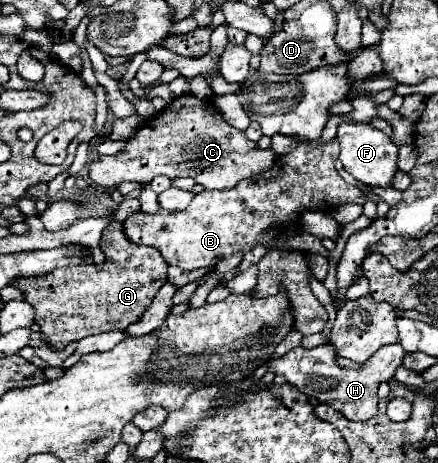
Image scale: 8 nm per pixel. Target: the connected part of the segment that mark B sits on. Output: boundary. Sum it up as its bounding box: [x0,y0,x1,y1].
[122,136,368,270]

